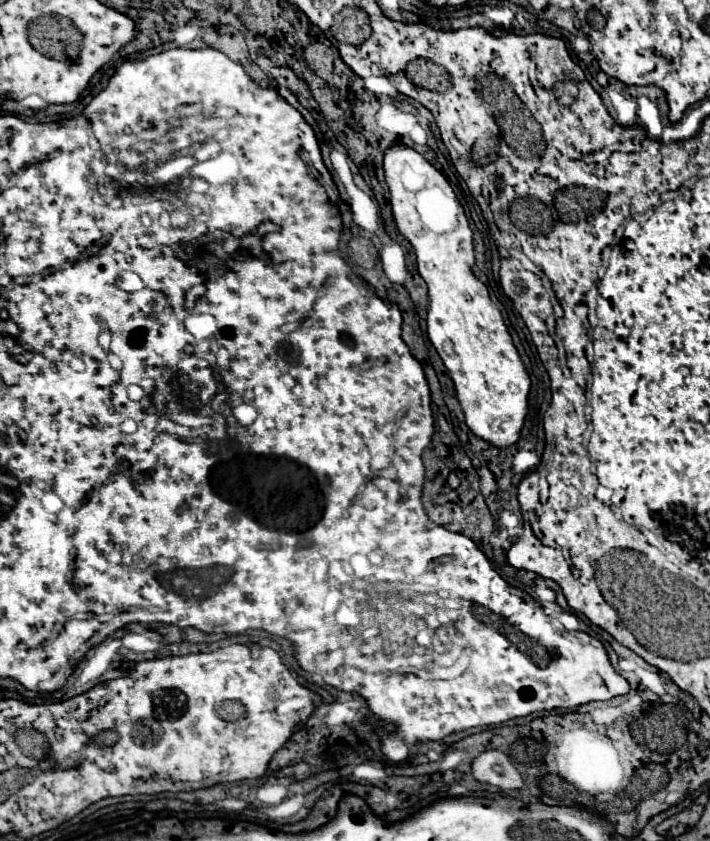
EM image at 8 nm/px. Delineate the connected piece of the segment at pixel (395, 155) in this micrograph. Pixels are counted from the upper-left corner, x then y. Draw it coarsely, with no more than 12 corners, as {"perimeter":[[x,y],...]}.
{"perimeter":[[385,152],[427,334],[475,436],[519,440],[529,374],[451,184]]}

